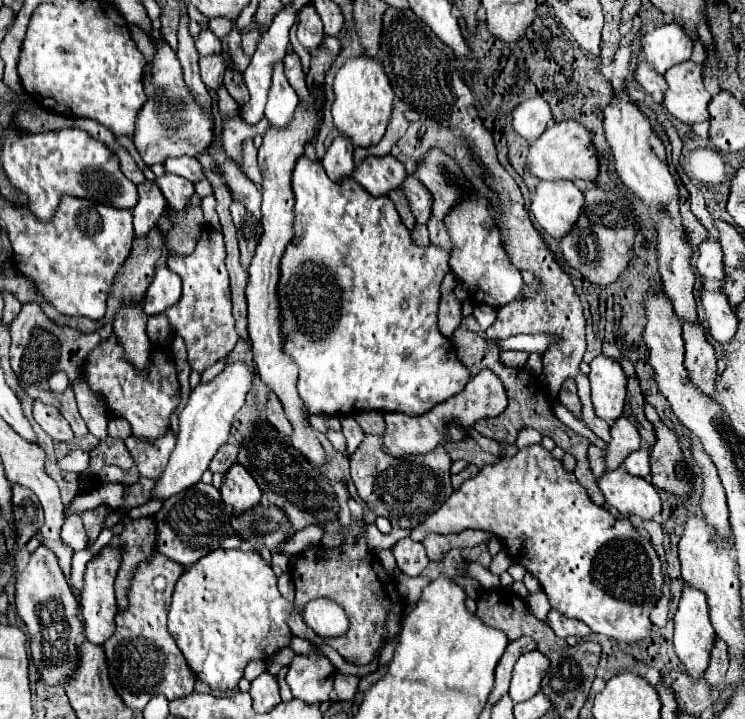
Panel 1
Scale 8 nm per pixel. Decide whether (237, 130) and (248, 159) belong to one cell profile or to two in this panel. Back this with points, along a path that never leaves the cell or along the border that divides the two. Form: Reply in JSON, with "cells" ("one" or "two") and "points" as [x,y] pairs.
{"cells":"two","points":[[240,166],[241,146],[243,146],[243,142],[246,139],[253,138]]}

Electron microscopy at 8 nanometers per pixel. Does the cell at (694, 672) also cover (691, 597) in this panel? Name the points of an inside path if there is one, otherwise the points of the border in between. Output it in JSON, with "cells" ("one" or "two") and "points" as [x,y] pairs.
{"cells":"one","points":[[696,669]]}

